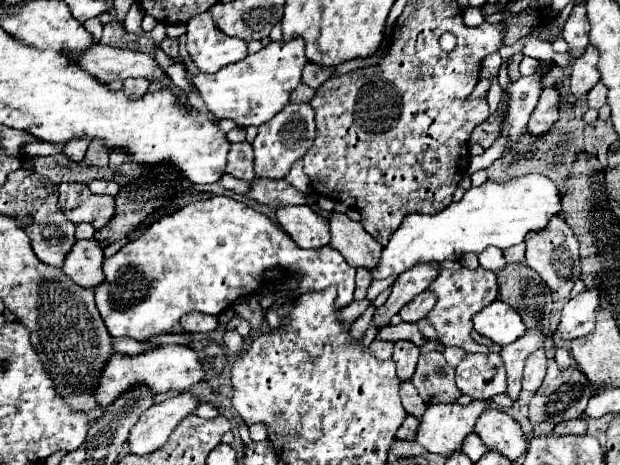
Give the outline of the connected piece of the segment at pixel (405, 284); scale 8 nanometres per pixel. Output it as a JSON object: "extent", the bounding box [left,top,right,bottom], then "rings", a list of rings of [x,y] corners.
{"extent":[373,264,439,328],"rings":[[[417,264],[417,268],[403,272],[397,278],[387,302],[381,308],[375,308],[375,312],[373,312],[375,328],[383,328],[385,324],[389,324],[391,316],[395,316],[401,310],[401,306],[407,304],[411,298],[415,298],[417,294],[427,290],[427,286],[433,282],[433,278],[437,274],[439,274],[437,264]]]}

